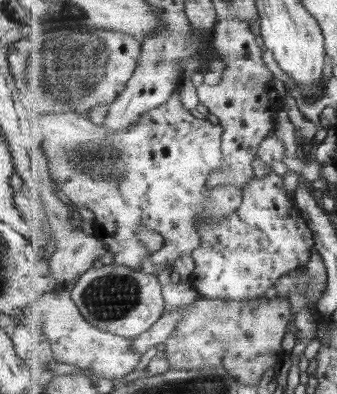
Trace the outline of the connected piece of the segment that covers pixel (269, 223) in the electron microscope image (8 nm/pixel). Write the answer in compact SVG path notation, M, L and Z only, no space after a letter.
M277 172L255 178L245 185L243 203L237 212L213 221L213 224L205 224L203 218L199 219L203 242L191 253L197 262L192 284L203 298L259 299L281 277L305 268L316 251L313 230Z

